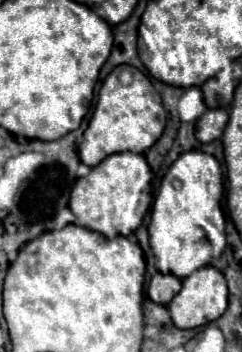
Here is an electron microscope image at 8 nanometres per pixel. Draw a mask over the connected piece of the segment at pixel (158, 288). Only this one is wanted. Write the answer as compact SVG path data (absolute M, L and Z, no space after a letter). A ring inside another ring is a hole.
M156 273L150 281L150 287L148 287L148 295L152 301L160 303L160 305L168 305L168 301L180 291L180 279L176 275L162 275L162 273Z

